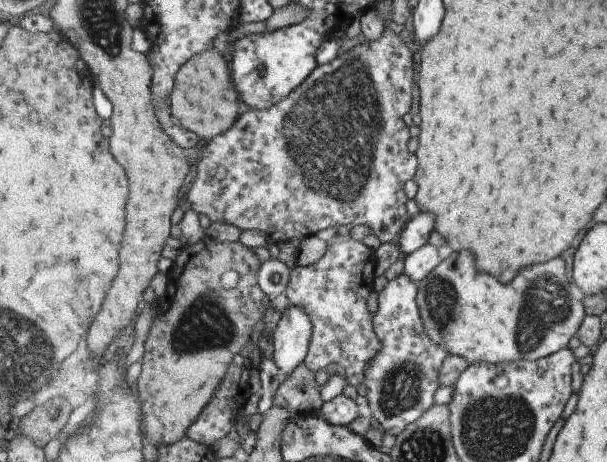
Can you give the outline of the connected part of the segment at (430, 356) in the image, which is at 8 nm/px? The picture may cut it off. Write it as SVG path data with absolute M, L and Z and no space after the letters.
M403 273L379 292L379 307L373 318L383 350L372 360L362 389L380 430L394 437L435 405L436 392L442 387L440 370L444 360L451 356L444 346L428 336L420 316L418 297L419 284Z

